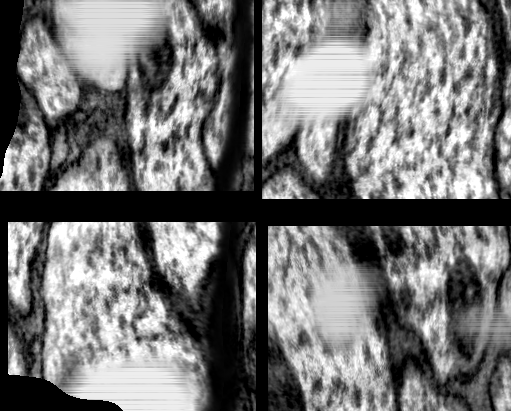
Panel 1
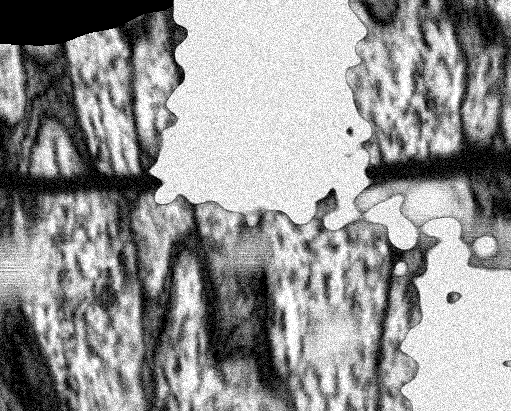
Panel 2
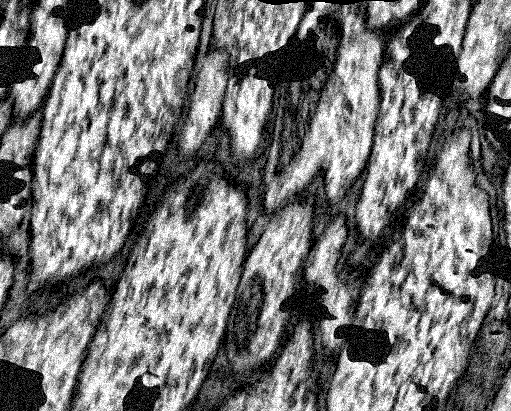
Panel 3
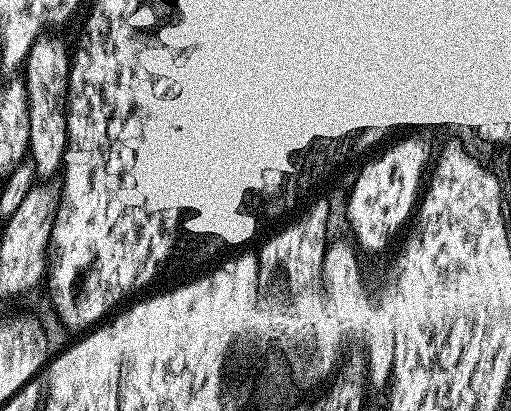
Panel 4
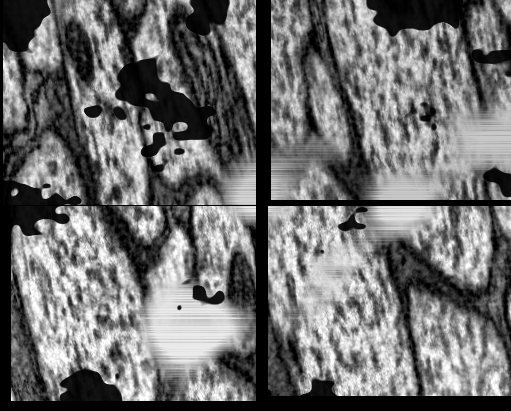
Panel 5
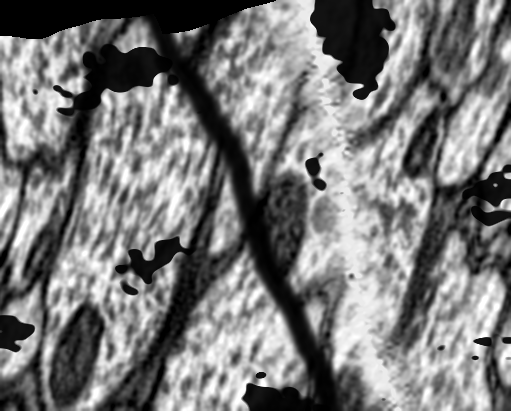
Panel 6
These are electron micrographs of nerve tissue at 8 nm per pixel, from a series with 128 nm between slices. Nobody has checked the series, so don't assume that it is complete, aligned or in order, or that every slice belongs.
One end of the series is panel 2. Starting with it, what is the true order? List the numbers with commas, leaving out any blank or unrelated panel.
2, 3, 5, 4, 1, 6

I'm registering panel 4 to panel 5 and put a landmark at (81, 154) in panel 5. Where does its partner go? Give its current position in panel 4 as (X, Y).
(421, 148)

